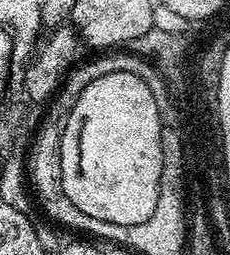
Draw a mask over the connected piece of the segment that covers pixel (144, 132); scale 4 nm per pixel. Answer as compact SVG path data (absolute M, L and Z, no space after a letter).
M105 73L87 83L67 119L65 135L61 143L61 182L71 203L75 203L83 215L120 225L135 225L151 219L155 199L159 197L161 169L165 164L160 154L159 107L155 107L151 87L147 87L139 75Z

